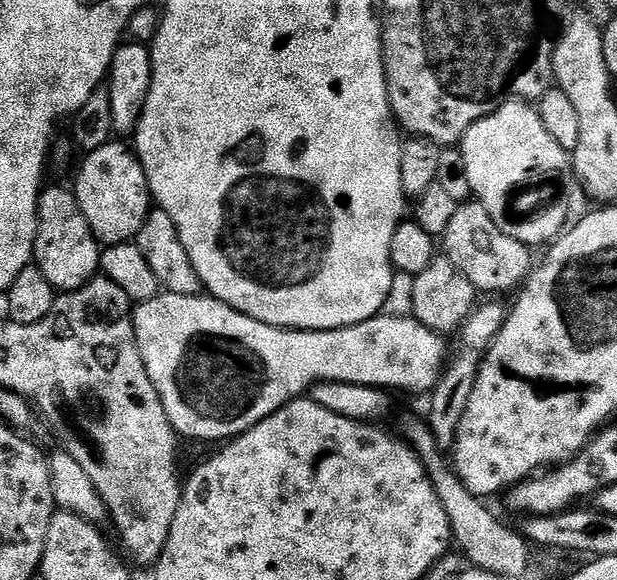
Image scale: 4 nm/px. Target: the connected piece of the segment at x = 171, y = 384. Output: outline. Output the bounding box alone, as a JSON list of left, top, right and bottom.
[132,292,450,442]

